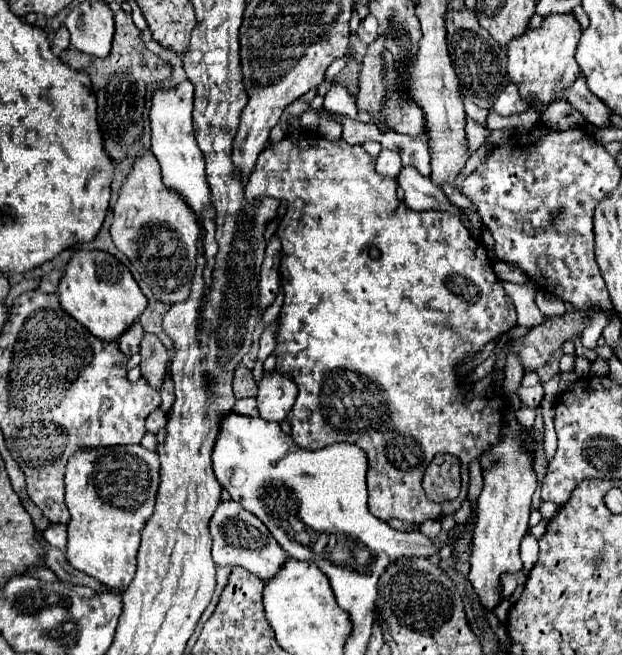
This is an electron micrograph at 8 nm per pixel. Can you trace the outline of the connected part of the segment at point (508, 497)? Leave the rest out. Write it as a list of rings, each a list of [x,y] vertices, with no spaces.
[[[508,416],[502,438],[494,446],[492,452],[480,456],[480,462],[484,466],[484,488],[476,504],[476,524],[474,524],[474,536],[472,536],[472,548],[470,548],[470,582],[480,598],[480,604],[484,610],[494,612],[494,608],[502,602],[502,588],[500,588],[500,576],[506,572],[520,572],[522,560],[520,560],[520,542],[528,532],[528,516],[530,516],[530,500],[536,490],[536,474],[532,468],[532,460],[524,450],[520,450],[520,434],[526,428],[516,424],[514,416]]]

